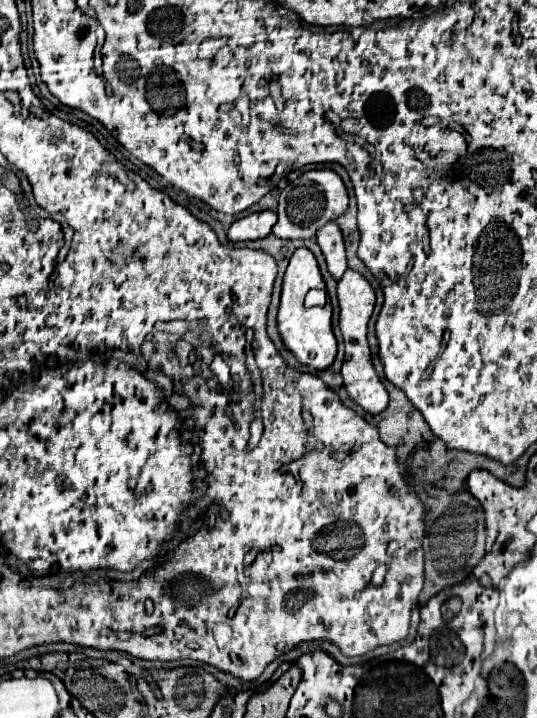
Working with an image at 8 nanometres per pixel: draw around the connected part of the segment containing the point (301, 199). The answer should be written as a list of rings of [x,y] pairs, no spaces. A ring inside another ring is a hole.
[[[332,170],[304,172],[280,192],[278,222],[274,224],[272,234],[284,240],[314,238],[324,224],[338,220],[346,208],[348,208],[348,192],[342,178],[336,172]]]

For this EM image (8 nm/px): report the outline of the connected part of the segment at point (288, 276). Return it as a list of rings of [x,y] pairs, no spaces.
[[[298,248],[292,254],[292,260],[286,268],[284,282],[282,282],[282,300],[278,310],[278,332],[280,338],[290,354],[304,366],[314,370],[326,370],[336,358],[336,338],[332,332],[332,306],[326,304],[324,308],[306,308],[304,296],[308,290],[324,290],[324,280],[318,270],[318,262],[308,248]]]

